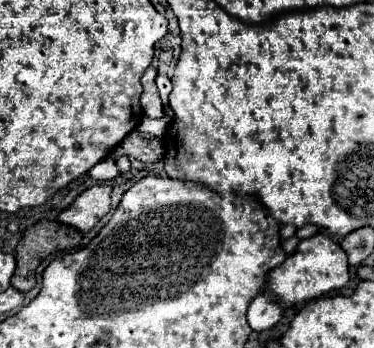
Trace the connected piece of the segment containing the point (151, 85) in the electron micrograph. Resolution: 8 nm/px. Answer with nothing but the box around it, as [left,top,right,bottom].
[141,68,163,118]

